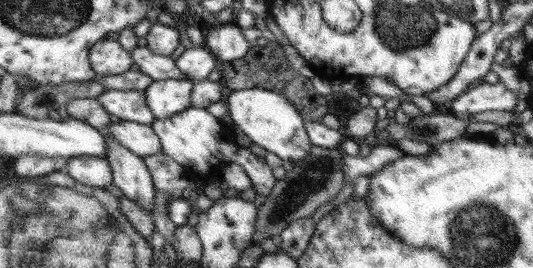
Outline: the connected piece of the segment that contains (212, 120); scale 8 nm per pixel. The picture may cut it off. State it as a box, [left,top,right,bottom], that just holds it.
[153,107,277,197]

